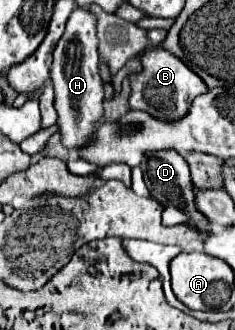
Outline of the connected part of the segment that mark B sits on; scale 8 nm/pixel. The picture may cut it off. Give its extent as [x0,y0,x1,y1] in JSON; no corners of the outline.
[129,46,207,120]

